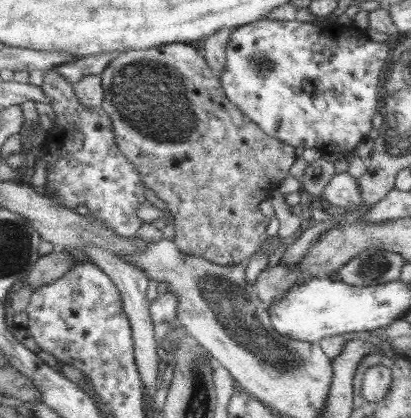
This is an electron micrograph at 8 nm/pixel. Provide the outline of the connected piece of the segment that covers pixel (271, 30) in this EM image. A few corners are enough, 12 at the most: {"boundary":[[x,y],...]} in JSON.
{"boundary":[[346,21],[231,31],[219,82],[267,136],[353,151],[389,43]]}

